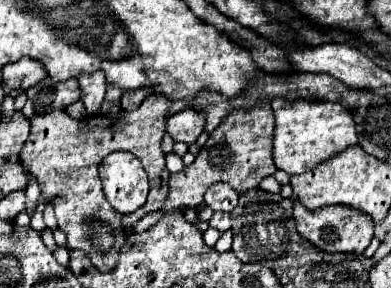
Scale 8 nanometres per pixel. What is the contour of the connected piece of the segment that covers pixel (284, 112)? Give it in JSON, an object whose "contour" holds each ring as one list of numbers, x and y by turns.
{"contour":[[272,100,276,118,274,126,274,162,288,174,302,174,312,170,318,162,334,156,336,152,358,142,352,114,338,102,286,102]]}

